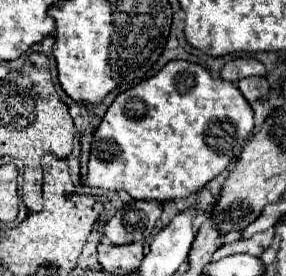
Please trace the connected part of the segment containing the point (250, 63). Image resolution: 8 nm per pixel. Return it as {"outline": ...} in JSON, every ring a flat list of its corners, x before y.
{"outline":[[234,58,228,64,224,64,224,68,220,70,220,78,228,82,238,82,240,78,264,76,264,74,266,74,264,66,254,58]]}

